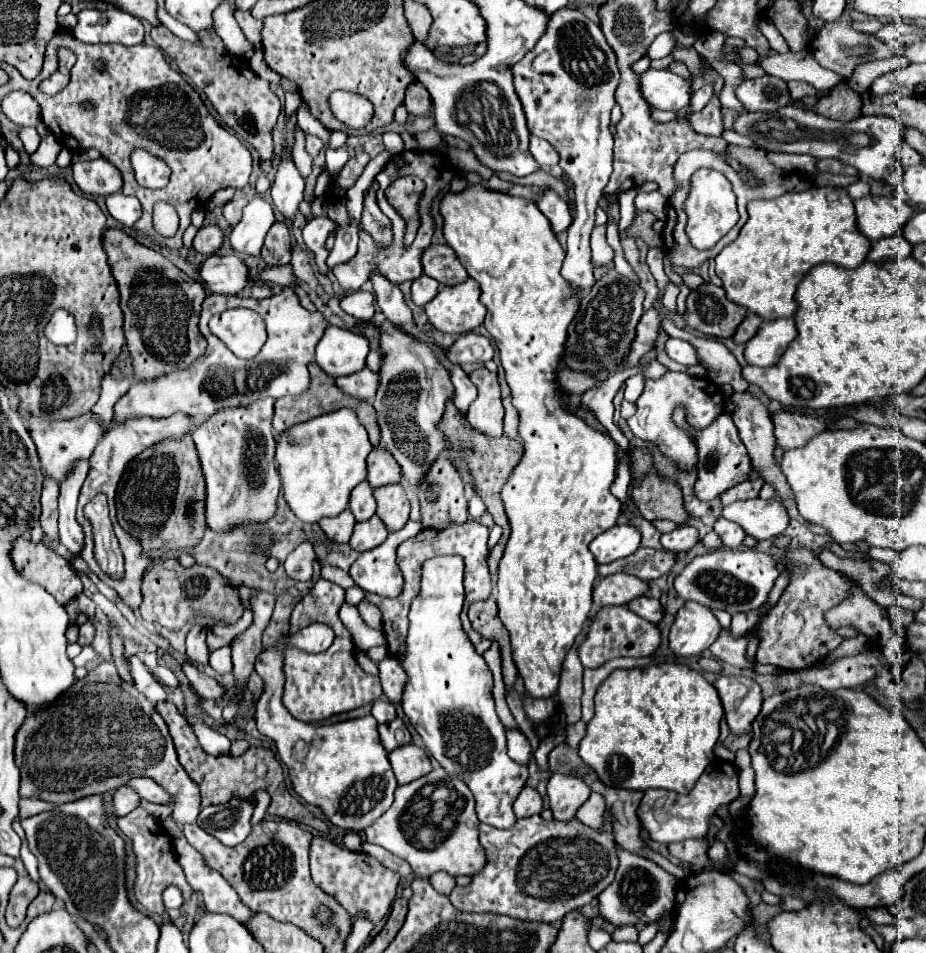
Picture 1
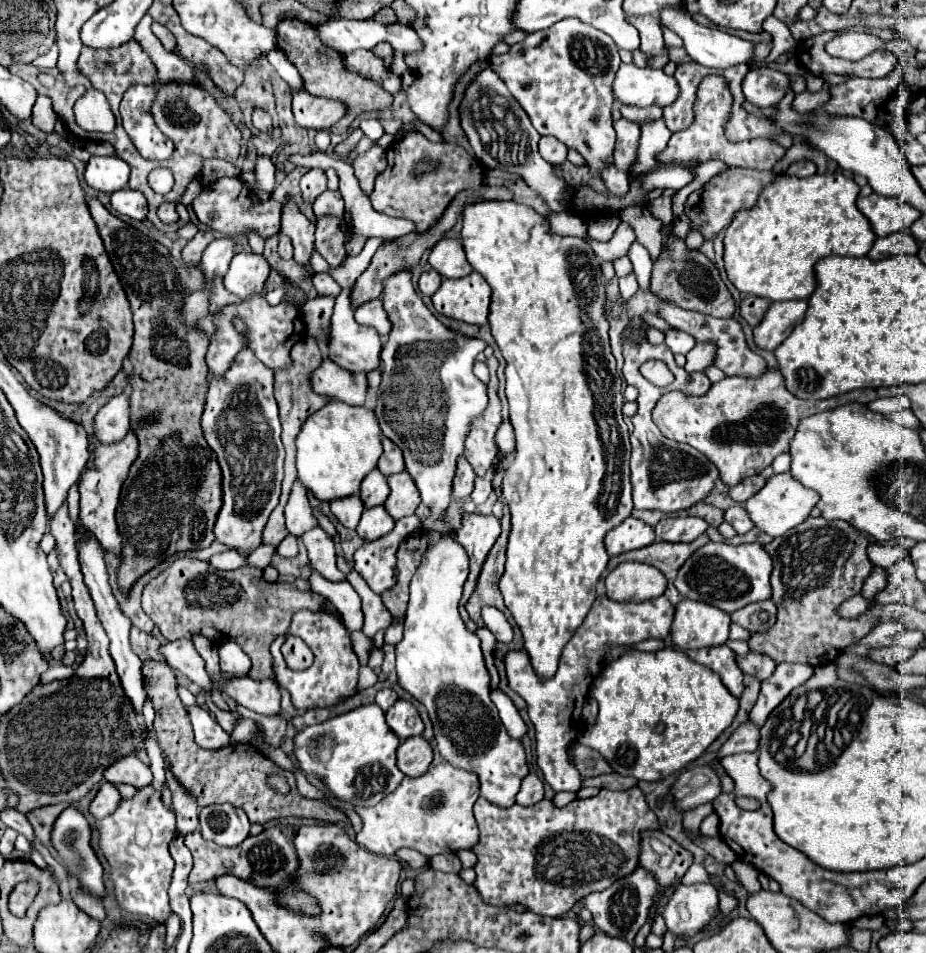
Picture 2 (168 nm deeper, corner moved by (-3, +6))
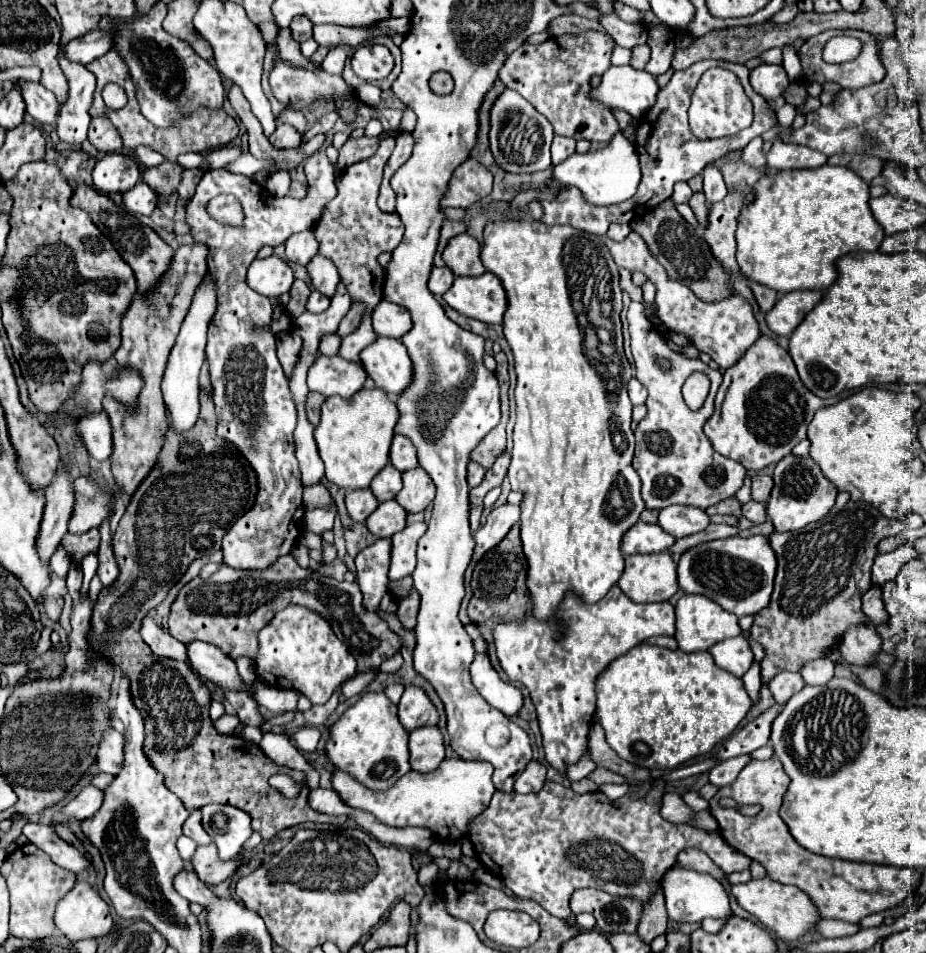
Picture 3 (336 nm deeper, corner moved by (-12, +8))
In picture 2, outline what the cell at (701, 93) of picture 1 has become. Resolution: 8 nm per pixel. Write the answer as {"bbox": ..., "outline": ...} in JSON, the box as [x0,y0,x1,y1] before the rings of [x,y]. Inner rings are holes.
{"bbox":[658,3,754,69],"outline":[[[674,3],[674,5],[664,5],[658,13],[658,19],[660,19],[660,25],[668,27],[670,31],[674,31],[676,35],[682,37],[684,41],[684,49],[688,51],[688,55],[692,57],[692,61],[700,63],[700,65],[706,65],[706,67],[716,67],[716,69],[724,69],[724,67],[732,67],[732,63],[750,63],[752,61],[752,53],[754,53],[754,45],[740,39],[740,37],[734,37],[726,31],[720,31],[720,29],[708,29],[708,27],[702,27],[698,25],[686,11],[684,11],[684,5],[682,3]]]}

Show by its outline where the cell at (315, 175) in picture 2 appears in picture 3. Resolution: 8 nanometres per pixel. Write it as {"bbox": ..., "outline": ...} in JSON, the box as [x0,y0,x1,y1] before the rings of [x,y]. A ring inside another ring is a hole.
{"bbox":[186,151,337,569],"outline":[[[325,151],[313,153],[304,166],[307,177],[307,194],[305,199],[295,201],[293,197],[275,197],[267,189],[263,189],[255,179],[241,175],[241,173],[231,173],[227,169],[211,169],[205,171],[201,183],[197,185],[197,193],[189,201],[186,208],[186,222],[191,228],[190,234],[195,241],[203,241],[209,247],[209,273],[217,279],[217,313],[211,319],[209,333],[207,333],[207,359],[211,365],[211,385],[213,385],[213,399],[215,399],[215,409],[217,409],[217,435],[225,437],[225,441],[233,443],[243,457],[249,461],[253,471],[257,473],[257,497],[253,503],[253,509],[249,509],[243,517],[235,521],[235,525],[229,529],[229,533],[223,537],[223,561],[229,567],[235,569],[265,569],[269,567],[279,555],[289,553],[289,549],[297,543],[297,537],[301,535],[303,529],[303,501],[301,501],[301,475],[295,459],[295,449],[293,449],[293,431],[297,425],[297,409],[293,405],[291,393],[289,393],[289,383],[283,375],[281,363],[275,355],[275,337],[271,333],[253,333],[255,325],[267,325],[271,321],[271,301],[253,289],[247,287],[245,283],[245,273],[249,263],[257,257],[257,251],[263,245],[281,245],[289,235],[313,229],[317,217],[321,217],[321,209],[325,209],[325,201],[331,201],[337,195],[337,185],[333,177],[333,167],[329,165]],[[221,193],[233,193],[244,213],[244,225],[235,228],[218,223],[211,218],[205,207],[209,199],[221,195]]]}

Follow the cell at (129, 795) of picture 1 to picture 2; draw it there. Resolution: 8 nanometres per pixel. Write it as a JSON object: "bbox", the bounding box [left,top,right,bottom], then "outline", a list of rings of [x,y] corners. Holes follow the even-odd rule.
{"bbox":[88,783,120,819],"outline":[[[104,783],[104,785],[100,785],[100,789],[98,789],[98,793],[92,799],[88,809],[90,809],[90,815],[94,819],[102,819],[102,817],[106,817],[106,815],[110,815],[114,811],[116,803],[120,803],[120,793],[116,791],[114,785]]]}

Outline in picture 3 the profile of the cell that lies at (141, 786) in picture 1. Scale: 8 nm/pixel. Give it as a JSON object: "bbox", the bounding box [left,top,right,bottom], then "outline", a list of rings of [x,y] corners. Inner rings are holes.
{"bbox":[97,729,125,775],"outline":[[[111,729],[111,731],[103,733],[101,747],[99,747],[99,753],[97,753],[97,767],[103,773],[117,775],[121,771],[121,765],[125,763],[123,745],[125,745],[125,739],[119,731]]]}

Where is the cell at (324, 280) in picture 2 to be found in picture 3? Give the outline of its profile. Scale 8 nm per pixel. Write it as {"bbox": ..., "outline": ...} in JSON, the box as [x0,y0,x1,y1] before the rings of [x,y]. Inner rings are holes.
{"bbox":[307,291,331,313],"outline":[[[313,291],[311,297],[309,297],[309,301],[307,301],[307,311],[309,313],[323,313],[329,307],[329,303],[331,303],[329,297],[325,297],[323,293]]]}

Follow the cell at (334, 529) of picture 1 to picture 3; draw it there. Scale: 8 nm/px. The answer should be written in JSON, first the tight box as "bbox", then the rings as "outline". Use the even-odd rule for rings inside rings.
{"bbox":[345,489,379,523],"outline":[[[369,489],[349,491],[345,497],[345,503],[347,503],[347,511],[349,511],[351,519],[359,521],[359,523],[363,523],[379,507],[377,499],[373,497],[373,493]]]}

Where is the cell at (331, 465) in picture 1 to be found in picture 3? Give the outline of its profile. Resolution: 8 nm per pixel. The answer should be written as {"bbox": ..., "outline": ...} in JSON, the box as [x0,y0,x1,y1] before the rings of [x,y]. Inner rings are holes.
{"bbox":[315,389,399,489],"outline":[[[361,389],[349,399],[331,395],[321,407],[321,421],[315,427],[315,441],[325,463],[325,477],[341,489],[365,489],[389,463],[389,447],[399,411],[381,389]]]}

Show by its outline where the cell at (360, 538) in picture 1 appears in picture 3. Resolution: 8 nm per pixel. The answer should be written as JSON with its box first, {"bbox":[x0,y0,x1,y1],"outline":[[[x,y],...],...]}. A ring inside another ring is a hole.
{"bbox":[365,501,405,537],"outline":[[[385,501],[379,503],[375,513],[371,513],[365,521],[367,529],[375,537],[393,537],[401,529],[405,529],[405,509],[397,501]]]}

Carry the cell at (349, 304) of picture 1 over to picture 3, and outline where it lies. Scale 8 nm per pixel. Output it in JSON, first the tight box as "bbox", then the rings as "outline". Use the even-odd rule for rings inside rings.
{"bbox":[373,301,411,337],"outline":[[[381,301],[377,305],[377,309],[373,309],[373,331],[377,335],[385,335],[385,337],[401,337],[411,329],[411,317],[407,313],[405,307],[389,303],[389,301]]]}

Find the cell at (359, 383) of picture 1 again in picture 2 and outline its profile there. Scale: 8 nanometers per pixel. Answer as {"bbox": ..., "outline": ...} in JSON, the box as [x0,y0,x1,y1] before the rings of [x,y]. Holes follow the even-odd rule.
{"bbox":[310,357,368,405],"outline":[[[324,357],[322,365],[312,371],[310,385],[314,393],[340,399],[348,405],[364,405],[368,391],[368,381],[364,373],[342,369],[328,357]]]}

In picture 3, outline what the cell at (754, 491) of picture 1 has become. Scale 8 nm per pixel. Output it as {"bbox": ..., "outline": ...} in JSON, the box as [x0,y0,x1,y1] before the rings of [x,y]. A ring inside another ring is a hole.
{"bbox":[751,473,773,503],"outline":[[[765,473],[751,475],[751,495],[755,501],[767,503],[771,489],[773,489],[773,479],[769,475],[765,475]]]}

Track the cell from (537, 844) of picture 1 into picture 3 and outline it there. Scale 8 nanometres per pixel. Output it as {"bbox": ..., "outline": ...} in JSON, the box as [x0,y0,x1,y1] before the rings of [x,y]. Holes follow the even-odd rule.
{"bbox":[469,781,751,919],"outline":[[[545,781],[539,793],[529,795],[497,791],[489,807],[473,821],[469,839],[481,865],[497,875],[503,887],[519,897],[537,901],[545,911],[561,919],[569,917],[569,897],[573,891],[583,887],[603,889],[611,895],[633,895],[635,899],[647,901],[653,893],[653,887],[657,887],[657,881],[661,881],[665,871],[675,863],[675,855],[685,847],[703,849],[725,875],[749,869],[751,859],[743,853],[737,853],[719,835],[709,835],[689,825],[673,825],[659,815],[661,799],[665,795],[665,781],[655,781],[641,799],[635,797],[635,791],[639,791],[639,785],[631,783],[629,793],[617,801],[611,801],[599,791],[579,795],[571,787],[553,781]]]}

